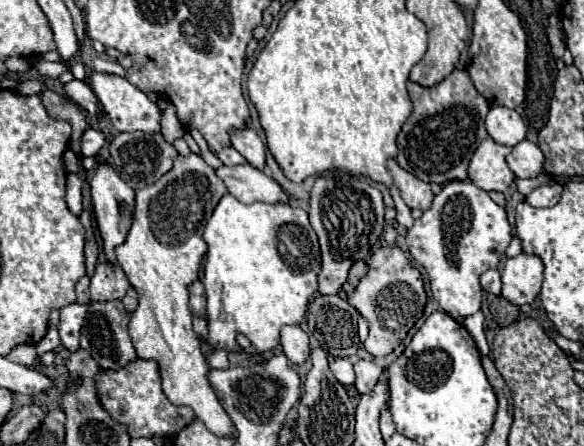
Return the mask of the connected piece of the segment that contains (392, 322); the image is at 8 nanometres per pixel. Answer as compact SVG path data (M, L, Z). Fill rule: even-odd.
M398 247L376 249L368 261L368 267L368 275L360 279L358 287L348 297L348 303L352 303L370 323L370 335L364 341L366 351L370 351L374 357L386 357L424 315L426 293L420 271L410 265L408 257Z

